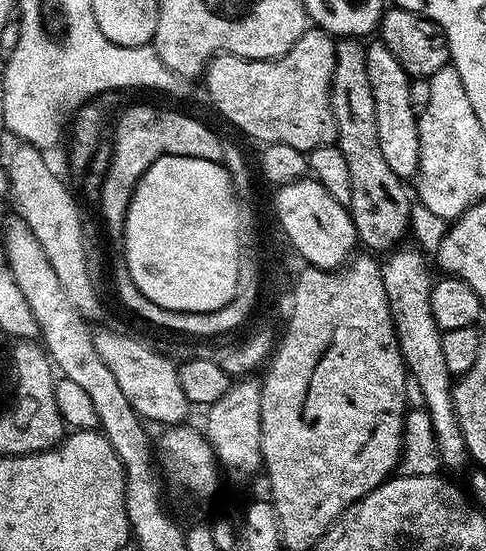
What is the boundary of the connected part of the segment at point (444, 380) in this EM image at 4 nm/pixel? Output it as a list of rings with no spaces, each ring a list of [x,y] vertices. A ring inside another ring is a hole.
[[[408,245],[393,250],[387,256],[389,259],[383,260],[380,272],[382,273],[382,281],[386,285],[386,297],[390,305],[392,324],[396,326],[396,340],[404,358],[404,368],[408,370],[410,378],[416,381],[419,388],[422,389],[422,396],[425,398],[423,409],[428,412],[433,425],[433,436],[436,439],[436,449],[440,455],[440,462],[445,468],[447,466],[460,467],[464,462],[466,464],[469,462],[470,456],[466,441],[462,437],[462,425],[458,425],[458,417],[456,416],[454,401],[452,400],[454,376],[450,373],[450,369],[446,369],[446,360],[444,354],[442,354],[441,330],[434,321],[433,310],[430,309],[430,293],[432,292],[434,275],[428,272],[428,267],[424,264],[423,258],[425,256],[419,250],[413,250],[411,251]]]

